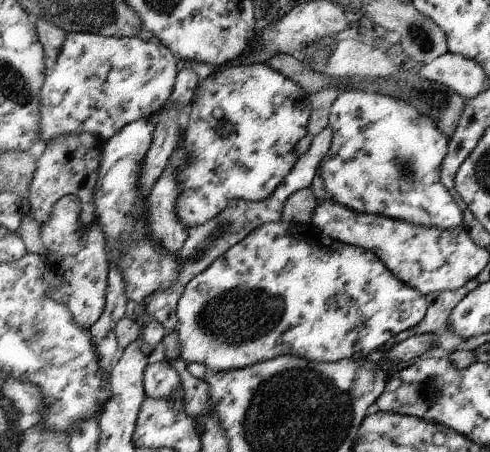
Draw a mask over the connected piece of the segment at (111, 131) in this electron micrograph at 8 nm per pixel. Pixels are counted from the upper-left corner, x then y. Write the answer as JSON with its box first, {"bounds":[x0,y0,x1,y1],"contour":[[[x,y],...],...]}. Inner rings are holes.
{"bounds":[37,33,179,152],"contour":[[[70,33],[68,39],[64,45],[61,56],[58,57],[57,62],[54,62],[53,66],[49,67],[46,86],[42,92],[42,123],[44,126],[44,137],[42,142],[39,143],[37,152],[42,152],[48,146],[48,144],[65,133],[76,133],[89,131],[96,134],[100,140],[107,141],[114,136],[115,133],[119,133],[124,127],[130,125],[132,122],[139,119],[149,119],[154,117],[156,112],[162,109],[163,104],[170,98],[171,93],[174,92],[174,84],[177,80],[178,70],[176,64],[179,62],[176,56],[166,46],[163,46],[156,40],[142,40],[137,36],[134,37],[106,37],[105,35],[95,33]]]}

